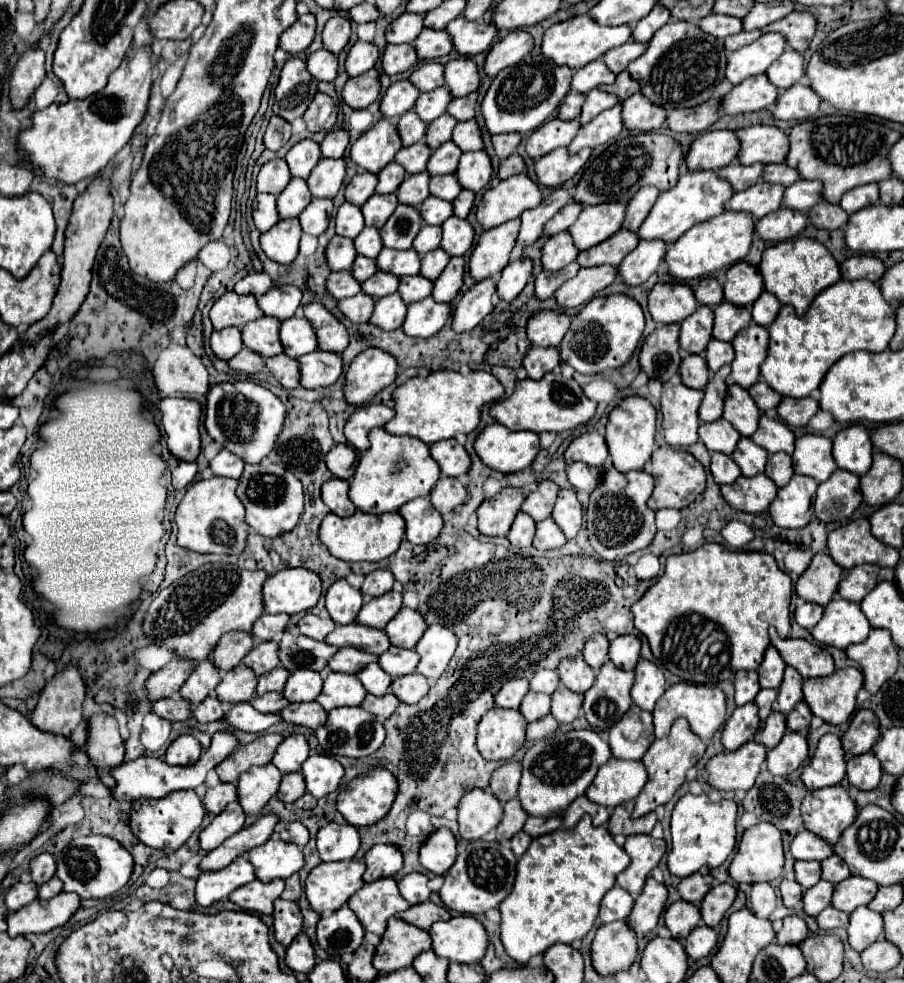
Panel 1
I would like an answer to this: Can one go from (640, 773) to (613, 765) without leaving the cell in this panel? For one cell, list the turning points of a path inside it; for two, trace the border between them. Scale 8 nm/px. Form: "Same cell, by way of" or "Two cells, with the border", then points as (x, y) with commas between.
Same cell, by way of (627, 769)

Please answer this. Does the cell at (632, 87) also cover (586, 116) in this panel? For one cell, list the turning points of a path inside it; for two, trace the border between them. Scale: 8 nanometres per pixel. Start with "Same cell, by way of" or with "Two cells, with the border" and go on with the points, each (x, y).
Two cells, with the border (599, 88), (600, 90), (602, 90), (602, 92), (613, 94), (618, 99), (619, 103)

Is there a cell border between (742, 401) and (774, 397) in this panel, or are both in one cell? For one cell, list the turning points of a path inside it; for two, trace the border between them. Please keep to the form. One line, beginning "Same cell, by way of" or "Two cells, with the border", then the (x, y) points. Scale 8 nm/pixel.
Two cells, with the border (748, 389), (750, 396), (752, 396), (752, 398), (754, 399), (754, 402), (758, 405), (758, 408), (761, 410), (762, 414)

